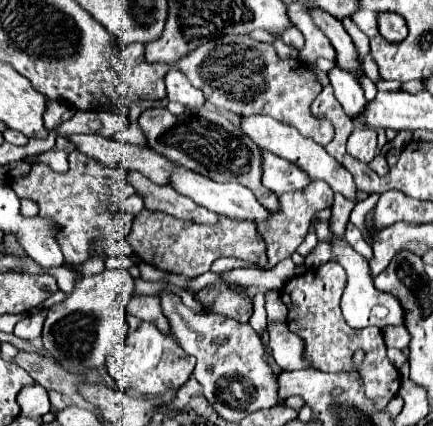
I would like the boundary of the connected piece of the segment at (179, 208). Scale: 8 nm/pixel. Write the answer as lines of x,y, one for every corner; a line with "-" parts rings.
126,171
126,179
136,189
136,195
140,195
150,211
162,211
172,217
194,221
194,223
214,223
218,221
218,215
208,211
206,207
194,203
190,197
180,195
170,185
156,185
150,179
146,179
138,171

